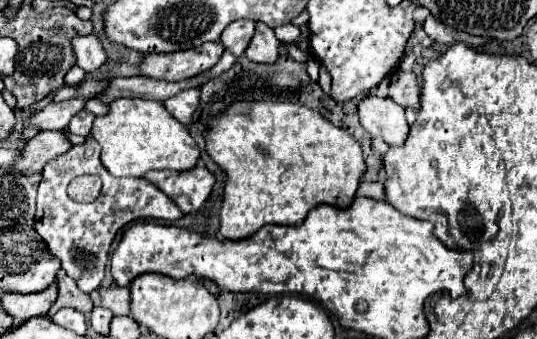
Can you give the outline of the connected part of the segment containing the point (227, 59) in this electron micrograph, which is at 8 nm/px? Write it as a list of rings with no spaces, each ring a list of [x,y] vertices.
[[[224,52],[224,56],[220,58],[218,66],[214,66],[214,70],[194,76],[192,80],[182,80],[182,82],[164,82],[164,80],[152,80],[152,78],[144,78],[144,76],[134,76],[134,78],[112,78],[108,80],[108,86],[104,90],[104,96],[96,96],[96,100],[110,104],[116,98],[144,98],[144,100],[158,100],[164,102],[166,98],[174,96],[176,92],[184,90],[184,88],[196,88],[202,82],[218,76],[220,72],[228,70],[232,66],[236,58],[230,52]]]

